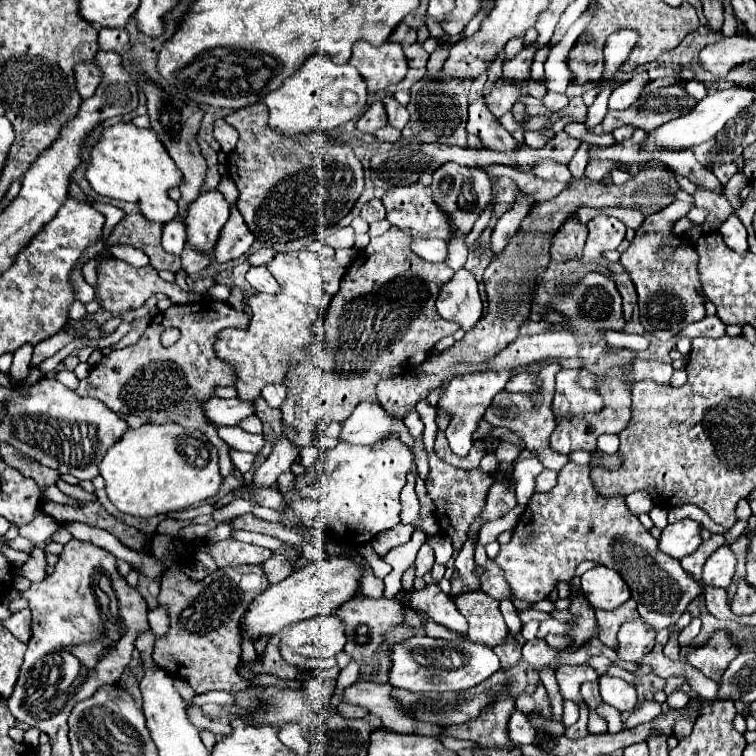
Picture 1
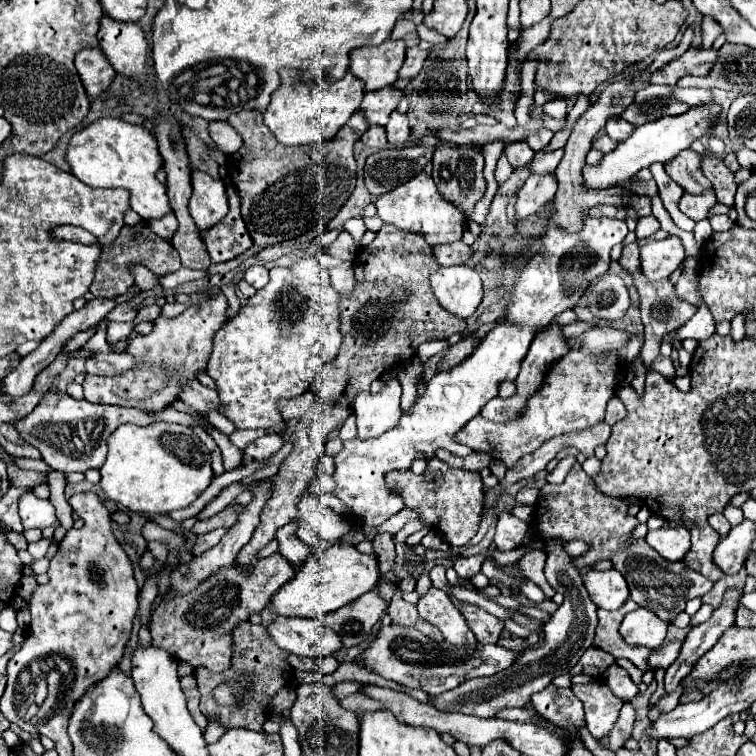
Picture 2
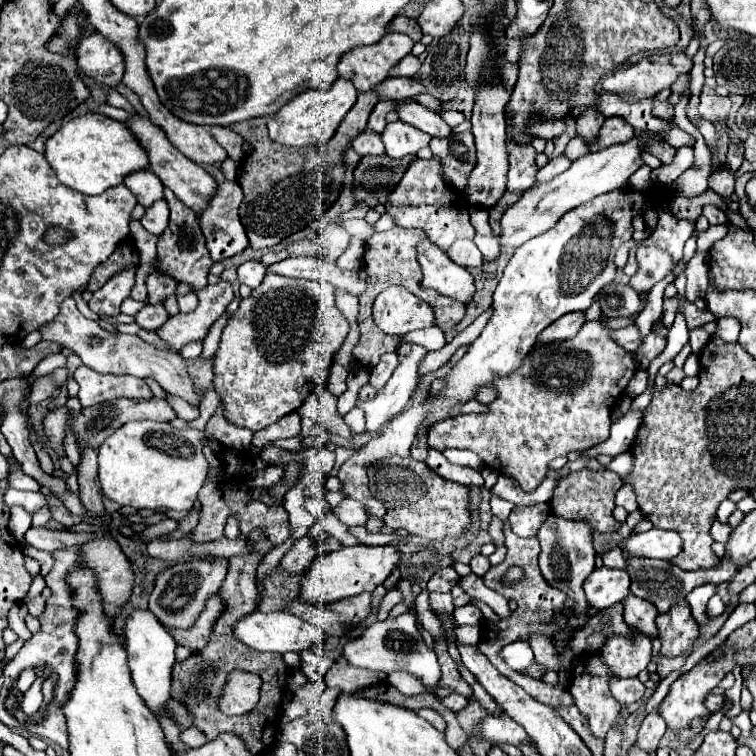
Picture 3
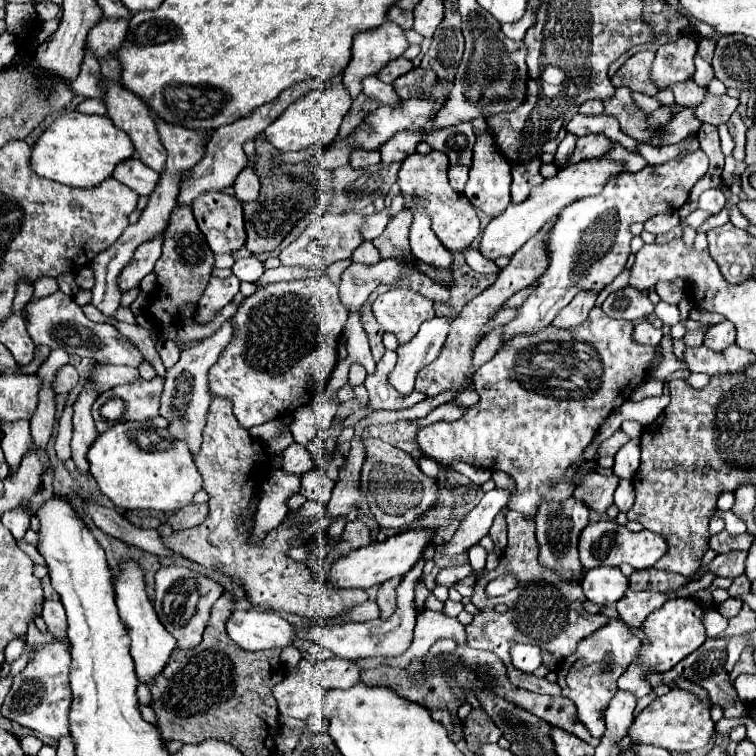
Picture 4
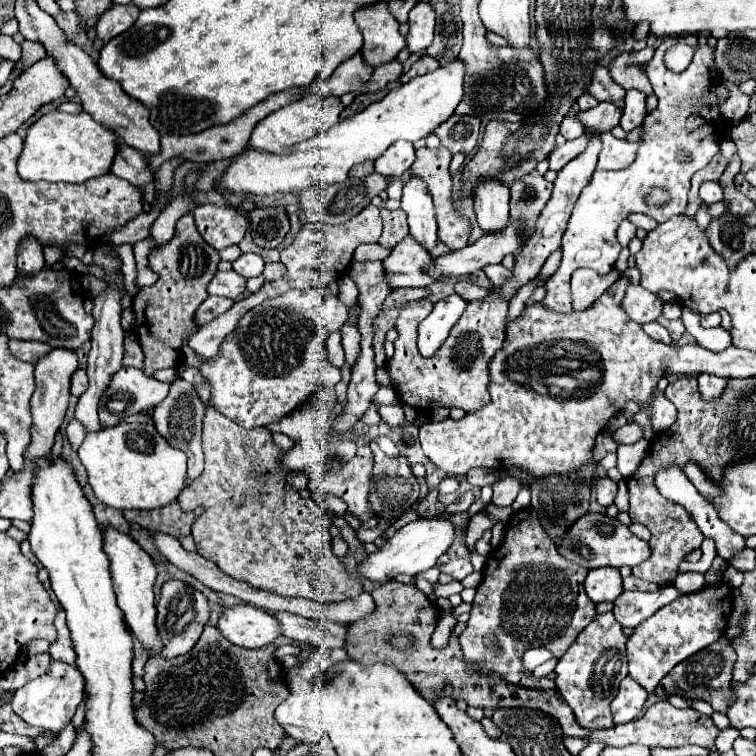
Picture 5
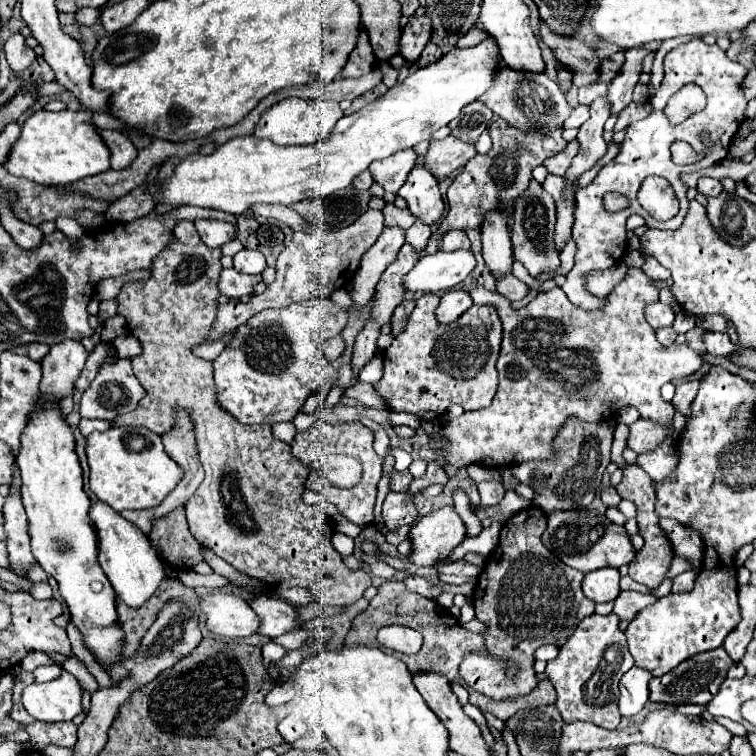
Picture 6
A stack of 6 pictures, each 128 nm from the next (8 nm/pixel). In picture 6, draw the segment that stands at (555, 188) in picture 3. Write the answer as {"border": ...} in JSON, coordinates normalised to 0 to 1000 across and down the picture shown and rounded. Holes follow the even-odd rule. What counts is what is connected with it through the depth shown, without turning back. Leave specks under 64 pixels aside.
{"border":[[[622,331],[585,333],[558,339],[553,349],[534,365],[534,384],[553,389],[590,386],[608,376],[630,352],[627,336]]]}

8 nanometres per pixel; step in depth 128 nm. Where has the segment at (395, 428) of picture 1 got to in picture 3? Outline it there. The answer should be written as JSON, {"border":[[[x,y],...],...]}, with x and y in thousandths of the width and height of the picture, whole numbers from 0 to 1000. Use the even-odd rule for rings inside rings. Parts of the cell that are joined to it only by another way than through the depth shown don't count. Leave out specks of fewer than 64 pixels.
{"border":[[[532,452],[532,460],[524,463],[526,484],[524,484],[519,500],[513,503],[513,508],[497,521],[495,529],[471,532],[471,537],[484,545],[484,569],[487,571],[500,569],[508,558],[513,558],[516,553],[521,553],[540,537],[540,532],[553,511],[553,503],[556,503],[556,495],[553,495],[556,479],[563,474],[566,466],[569,463],[556,455]],[[438,484],[437,497],[434,499],[433,515],[444,525],[458,516],[458,499],[460,492],[452,484]]]}

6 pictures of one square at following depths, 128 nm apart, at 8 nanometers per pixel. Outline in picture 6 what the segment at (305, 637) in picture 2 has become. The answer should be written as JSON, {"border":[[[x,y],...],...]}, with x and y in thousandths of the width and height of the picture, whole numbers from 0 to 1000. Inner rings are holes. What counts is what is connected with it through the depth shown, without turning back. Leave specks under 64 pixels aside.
{"border":[[[296,783],[265,786],[265,810],[272,815],[272,831],[299,844],[331,841],[344,823],[325,794]]]}

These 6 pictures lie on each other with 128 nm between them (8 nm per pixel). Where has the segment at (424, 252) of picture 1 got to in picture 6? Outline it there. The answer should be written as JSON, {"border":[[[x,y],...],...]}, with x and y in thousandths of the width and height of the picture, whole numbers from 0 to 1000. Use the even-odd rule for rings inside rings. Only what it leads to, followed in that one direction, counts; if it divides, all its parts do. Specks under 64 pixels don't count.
{"border":[[[677,362],[664,368],[664,370],[656,370],[656,384],[667,394],[672,394],[675,399],[688,399],[688,397],[693,397],[701,389],[701,381],[693,373],[683,370]]]}

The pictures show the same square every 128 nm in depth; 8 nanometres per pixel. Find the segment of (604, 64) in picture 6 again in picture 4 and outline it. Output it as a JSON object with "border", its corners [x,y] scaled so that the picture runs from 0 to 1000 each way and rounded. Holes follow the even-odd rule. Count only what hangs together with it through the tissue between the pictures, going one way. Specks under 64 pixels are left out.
{"border":[[[847,66],[836,71],[828,85],[823,85],[807,103],[812,114],[828,114],[836,122],[849,122],[854,127],[868,127],[870,116],[860,108],[860,85],[866,78],[862,66]]]}

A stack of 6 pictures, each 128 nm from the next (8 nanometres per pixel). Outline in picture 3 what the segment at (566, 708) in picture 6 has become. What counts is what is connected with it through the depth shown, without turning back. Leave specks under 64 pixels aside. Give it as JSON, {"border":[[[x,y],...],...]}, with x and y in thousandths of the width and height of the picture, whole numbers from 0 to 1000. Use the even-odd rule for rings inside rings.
{"border":[[[810,839],[804,844],[804,849],[791,862],[786,862],[780,868],[767,868],[762,873],[762,881],[757,884],[754,915],[757,915],[759,931],[775,947],[775,952],[780,958],[780,966],[788,976],[802,974],[804,963],[812,958],[812,950],[820,939],[817,926],[807,915],[807,897],[844,894],[844,889],[849,889],[857,881],[860,862],[862,862],[862,852],[854,841],[831,844],[831,841],[823,841],[823,839]]]}

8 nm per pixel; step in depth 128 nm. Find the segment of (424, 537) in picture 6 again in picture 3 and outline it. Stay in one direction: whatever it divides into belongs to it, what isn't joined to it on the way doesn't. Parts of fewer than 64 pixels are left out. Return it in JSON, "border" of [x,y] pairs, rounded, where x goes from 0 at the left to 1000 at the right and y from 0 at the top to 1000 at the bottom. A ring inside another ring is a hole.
{"border":[[[452,722],[444,730],[437,733],[423,733],[415,746],[405,754],[397,775],[397,788],[413,799],[429,802],[444,794],[455,794],[479,783],[492,783],[497,775],[503,775],[521,751],[529,749],[532,730],[521,722]]]}

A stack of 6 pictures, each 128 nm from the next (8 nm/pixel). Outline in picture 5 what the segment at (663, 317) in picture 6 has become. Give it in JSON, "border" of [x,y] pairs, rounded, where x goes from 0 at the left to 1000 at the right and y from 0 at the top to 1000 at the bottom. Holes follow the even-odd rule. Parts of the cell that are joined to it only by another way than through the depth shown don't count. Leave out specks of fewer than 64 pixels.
{"border":[[[833,378],[828,384],[823,405],[831,413],[831,418],[836,418],[839,426],[857,429],[876,418],[878,399],[873,397],[870,389],[862,389],[857,384],[852,384],[849,378]]]}

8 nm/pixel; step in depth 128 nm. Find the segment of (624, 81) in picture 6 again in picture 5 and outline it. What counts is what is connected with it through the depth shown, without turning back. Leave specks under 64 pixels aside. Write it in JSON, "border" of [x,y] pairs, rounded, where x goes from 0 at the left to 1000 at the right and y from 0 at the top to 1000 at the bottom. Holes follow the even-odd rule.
{"border":[[[794,135],[788,143],[775,146],[775,148],[765,148],[770,164],[775,164],[778,172],[810,172],[823,153],[823,143],[817,138],[804,138],[804,135]]]}

